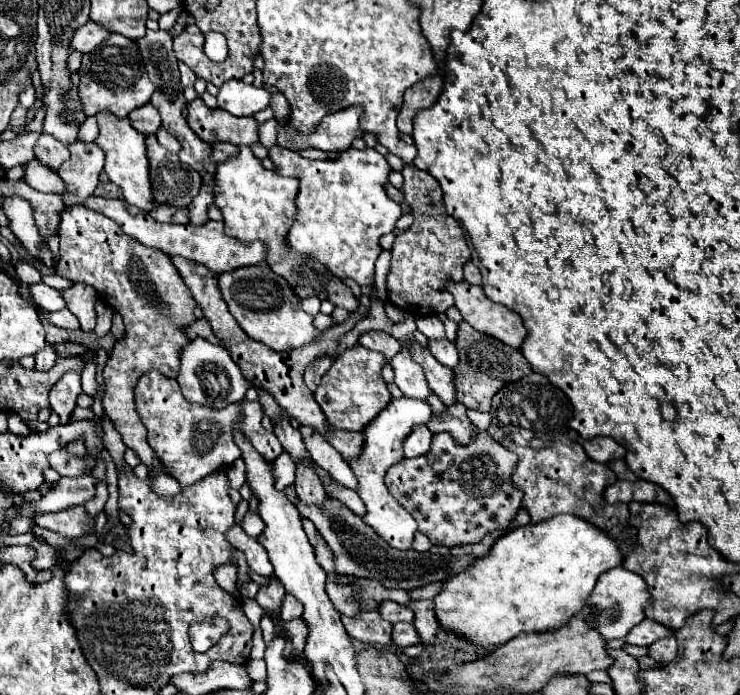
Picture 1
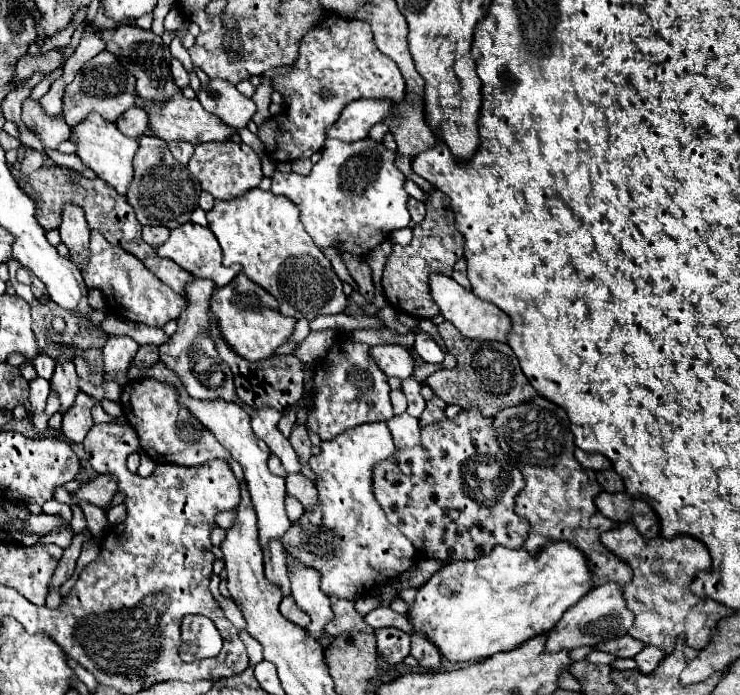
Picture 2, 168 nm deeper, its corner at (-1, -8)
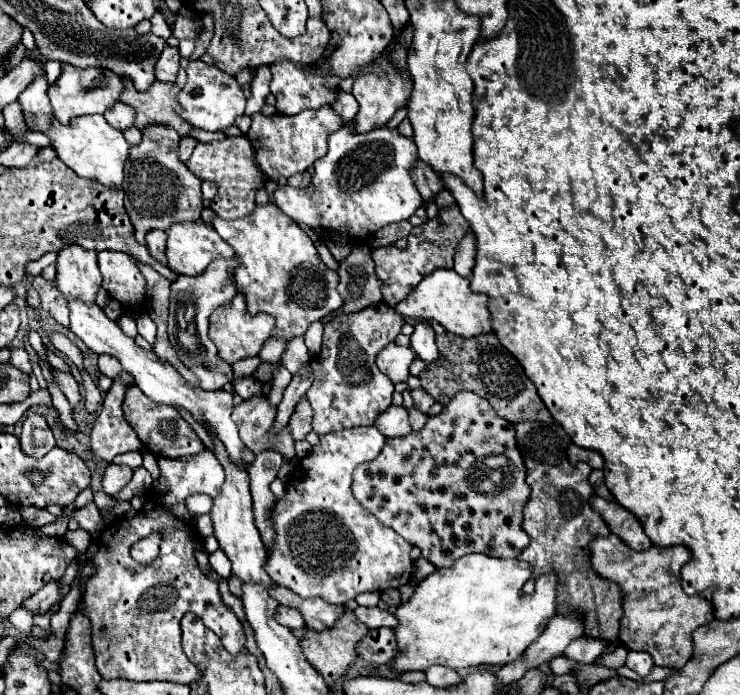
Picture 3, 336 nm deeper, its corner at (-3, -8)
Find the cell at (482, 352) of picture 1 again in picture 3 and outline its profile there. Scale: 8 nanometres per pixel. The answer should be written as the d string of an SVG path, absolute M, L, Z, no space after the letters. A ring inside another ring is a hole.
M444 333L436 337L438 347L438 359L418 375L420 385L424 391L428 391L436 403L446 405L452 401L452 397L458 391L472 391L494 407L494 411L504 417L510 423L516 421L540 421L540 423L552 423L552 415L548 413L546 405L536 393L534 383L526 377L520 363L510 355L498 341L494 333L476 335L470 339L458 337L454 333Z

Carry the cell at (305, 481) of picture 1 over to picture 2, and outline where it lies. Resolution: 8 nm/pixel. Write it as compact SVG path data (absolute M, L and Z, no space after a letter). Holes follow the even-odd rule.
M294 425L294 433L290 435L290 443L292 443L294 451L298 453L298 461L302 465L308 465L308 461L312 457L312 443L308 439L308 429Z

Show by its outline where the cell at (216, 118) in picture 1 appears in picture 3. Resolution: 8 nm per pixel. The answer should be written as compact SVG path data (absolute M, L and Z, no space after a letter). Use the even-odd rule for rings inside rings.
M124 77L122 81L124 81L124 93L120 93L120 101L136 109L134 127L144 129L150 123L158 123L174 127L182 137L190 133L192 127L178 115L176 97L180 93L180 87L176 83L154 81L148 91L140 93L132 85L132 81L128 81L128 77Z

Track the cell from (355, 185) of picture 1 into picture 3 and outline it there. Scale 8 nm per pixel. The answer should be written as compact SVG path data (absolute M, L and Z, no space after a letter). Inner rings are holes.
M348 121L328 137L328 153L314 163L312 183L304 189L280 187L274 191L274 199L298 223L368 241L384 225L404 221L422 207L422 197L412 185L416 157L414 139L400 135L396 129L384 125L368 133L352 133L352 121Z

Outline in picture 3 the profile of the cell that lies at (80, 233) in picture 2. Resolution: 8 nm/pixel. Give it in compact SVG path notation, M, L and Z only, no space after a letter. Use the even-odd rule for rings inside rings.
M70 245L58 253L56 259L56 287L66 301L72 297L94 303L96 293L102 285L102 275L96 263L96 251Z

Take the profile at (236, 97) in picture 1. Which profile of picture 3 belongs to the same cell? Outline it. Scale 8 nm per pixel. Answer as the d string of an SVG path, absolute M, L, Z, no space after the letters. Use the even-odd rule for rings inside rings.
M190 61L186 73L188 73L188 81L180 89L178 103L182 107L180 117L184 117L184 121L190 121L192 127L204 131L222 131L234 125L236 117L244 115L246 97L242 93L242 87L236 83L232 75L216 69L214 65L206 65L204 61Z

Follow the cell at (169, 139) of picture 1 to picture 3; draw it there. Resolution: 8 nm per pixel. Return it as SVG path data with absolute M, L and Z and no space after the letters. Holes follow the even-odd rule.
M184 137L184 139L180 141L180 153L178 153L178 157L180 157L184 163L190 159L190 155L192 155L196 143L198 143L198 141L192 139L192 137Z

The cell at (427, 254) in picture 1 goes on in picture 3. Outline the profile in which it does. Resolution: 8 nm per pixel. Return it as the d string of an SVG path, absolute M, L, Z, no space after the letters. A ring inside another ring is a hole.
M458 205L440 209L438 217L420 225L418 229L412 229L408 235L408 245L404 249L398 249L394 245L372 249L372 259L376 263L378 279L382 281L382 301L390 307L400 303L426 275L430 275L436 269L452 269L452 257L456 251L458 241L464 237L464 233L470 229L468 221L462 217Z

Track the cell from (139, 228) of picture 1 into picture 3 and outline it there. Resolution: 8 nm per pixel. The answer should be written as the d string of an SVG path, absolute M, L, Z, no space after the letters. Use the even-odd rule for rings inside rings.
M176 223L168 231L168 267L180 275L200 275L214 259L234 257L222 237L204 223Z

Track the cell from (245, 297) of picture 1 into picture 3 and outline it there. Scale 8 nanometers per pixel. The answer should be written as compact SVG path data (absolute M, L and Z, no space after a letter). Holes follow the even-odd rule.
M236 295L228 305L222 305L220 309L216 309L210 317L210 331L208 337L212 339L212 343L216 345L220 359L228 361L230 365L234 365L240 359L246 357L256 357L260 353L260 347L264 345L264 341L270 337L274 329L274 319L270 315L258 313L258 315L248 315L246 311L246 303L244 303L244 295Z

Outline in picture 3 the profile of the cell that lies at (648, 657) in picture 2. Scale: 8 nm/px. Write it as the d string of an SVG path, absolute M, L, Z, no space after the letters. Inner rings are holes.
M630 651L630 653L628 653L628 659L626 659L626 667L632 669L632 671L636 671L638 675L646 677L646 675L650 673L650 669L654 667L654 661L652 661L652 657L650 657L648 653L644 653L644 651Z

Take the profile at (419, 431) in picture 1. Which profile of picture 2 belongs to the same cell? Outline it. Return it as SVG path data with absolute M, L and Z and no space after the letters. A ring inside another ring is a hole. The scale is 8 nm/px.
M408 413L394 415L388 421L388 427L390 427L390 433L394 437L394 445L398 449L408 449L408 447L418 445L418 441L420 441L420 425L418 425L416 417L412 417Z

